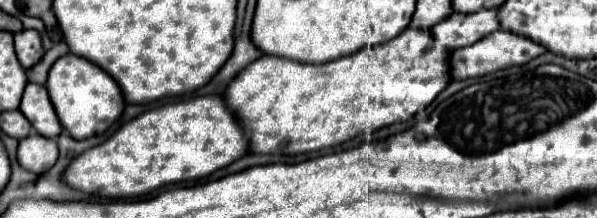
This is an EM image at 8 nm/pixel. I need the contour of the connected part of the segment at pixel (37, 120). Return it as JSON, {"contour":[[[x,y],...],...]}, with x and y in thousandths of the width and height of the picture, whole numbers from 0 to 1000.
{"contour":[[[60,381],[44,390],[34,509],[44,528],[44,546],[67,619],[97,628],[104,610],[104,573],[94,537],[94,509],[84,472],[80,417],[74,390],[60,390]]]}

